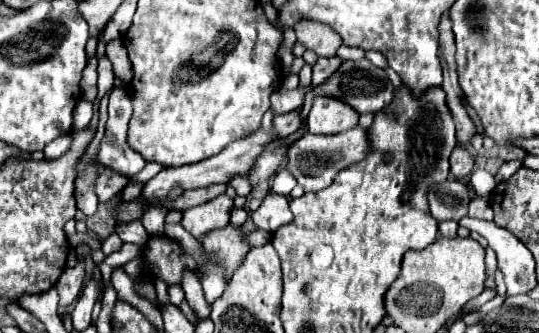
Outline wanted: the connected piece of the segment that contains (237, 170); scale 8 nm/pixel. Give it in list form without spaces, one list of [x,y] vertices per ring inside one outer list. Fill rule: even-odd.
[[[267,110],[263,120],[261,120],[261,126],[259,130],[255,130],[253,134],[241,138],[241,140],[235,140],[231,142],[227,148],[223,148],[217,156],[211,156],[203,162],[197,162],[197,164],[191,164],[191,166],[179,166],[179,168],[163,168],[155,178],[151,178],[145,188],[143,188],[143,196],[145,198],[165,198],[169,194],[171,188],[175,186],[181,186],[183,190],[193,190],[193,188],[207,188],[211,184],[229,184],[231,178],[235,176],[241,176],[241,178],[249,178],[249,172],[251,168],[255,166],[257,158],[261,156],[261,152],[265,150],[265,146],[269,142],[273,142],[277,138],[277,132],[273,128],[273,110]]]

